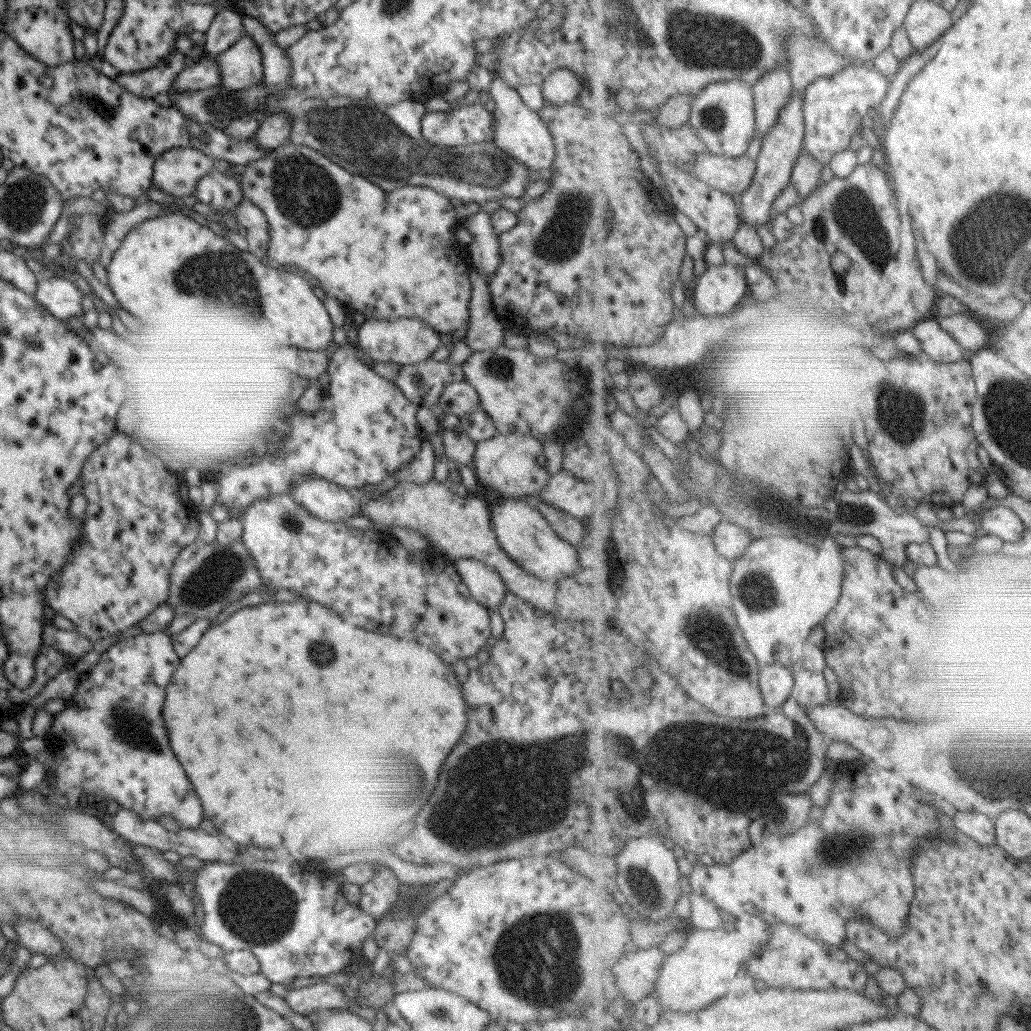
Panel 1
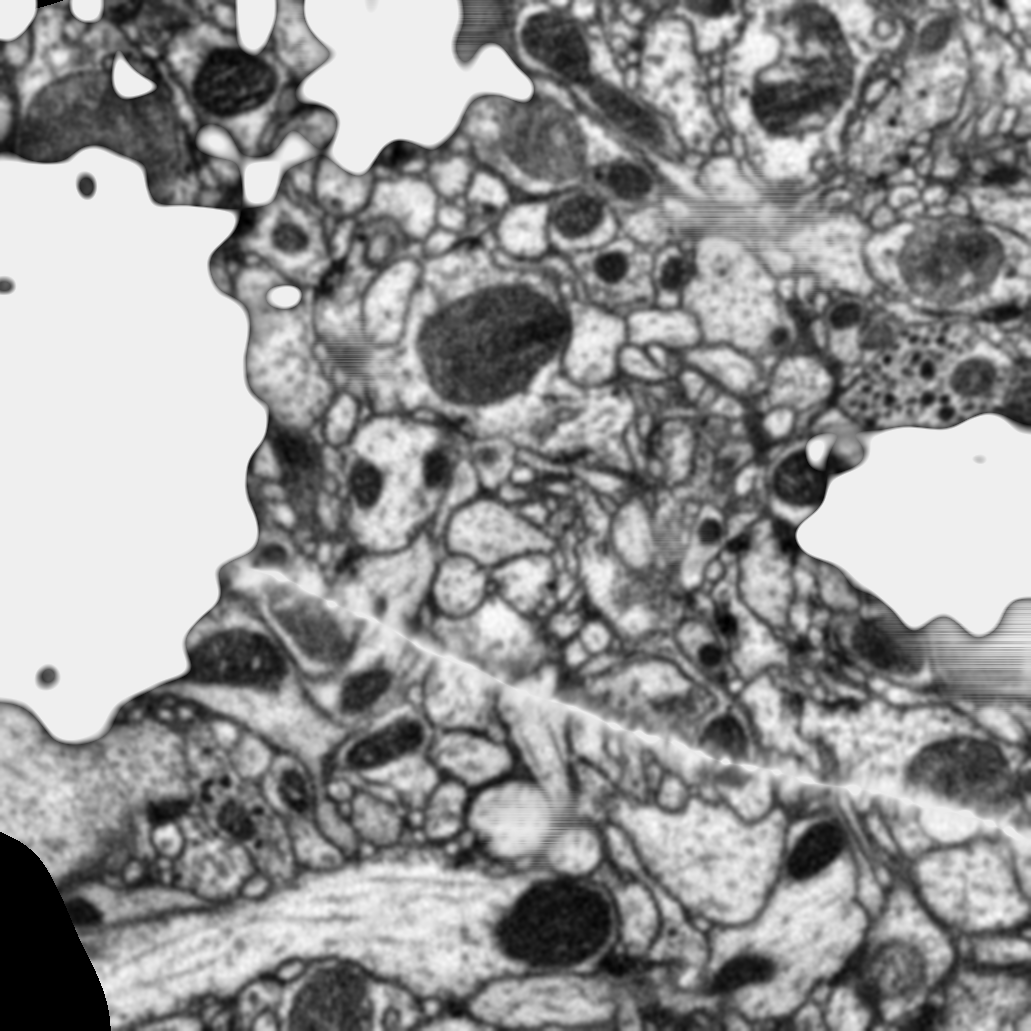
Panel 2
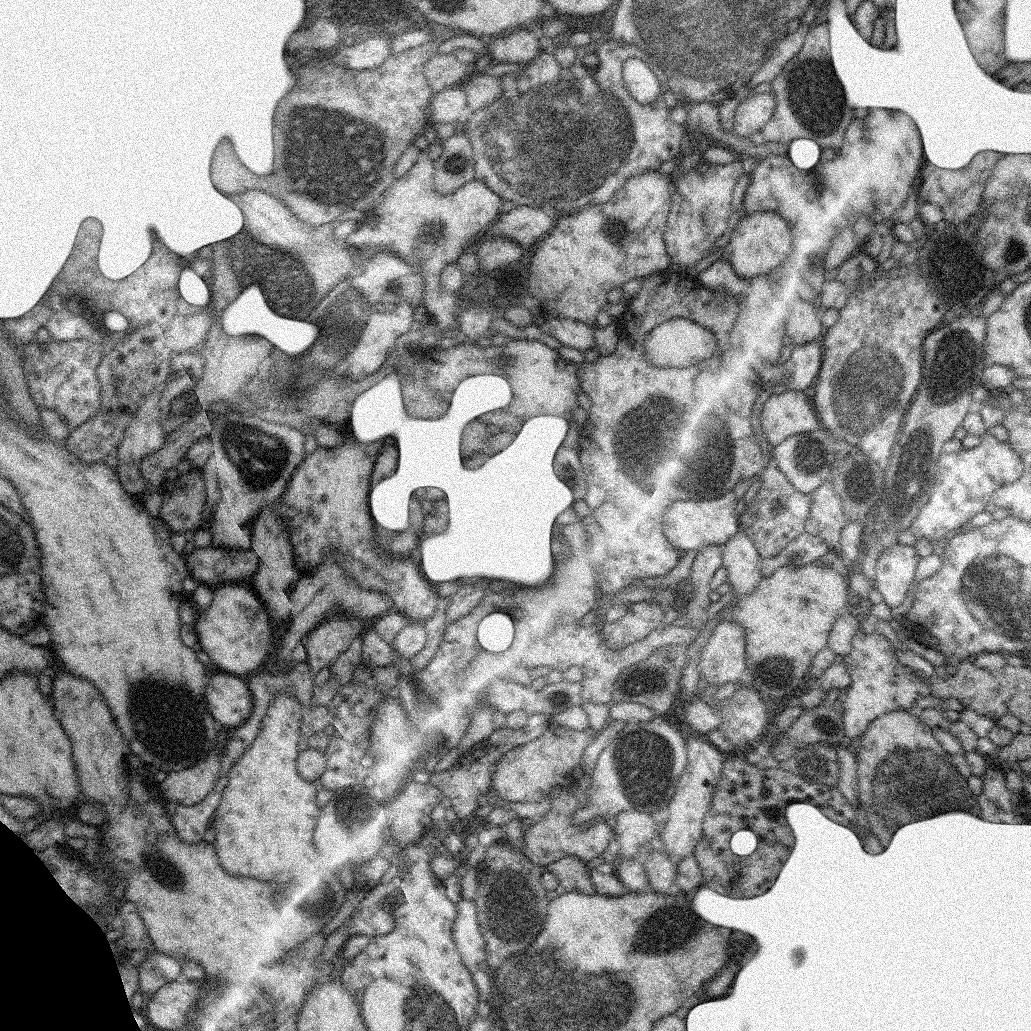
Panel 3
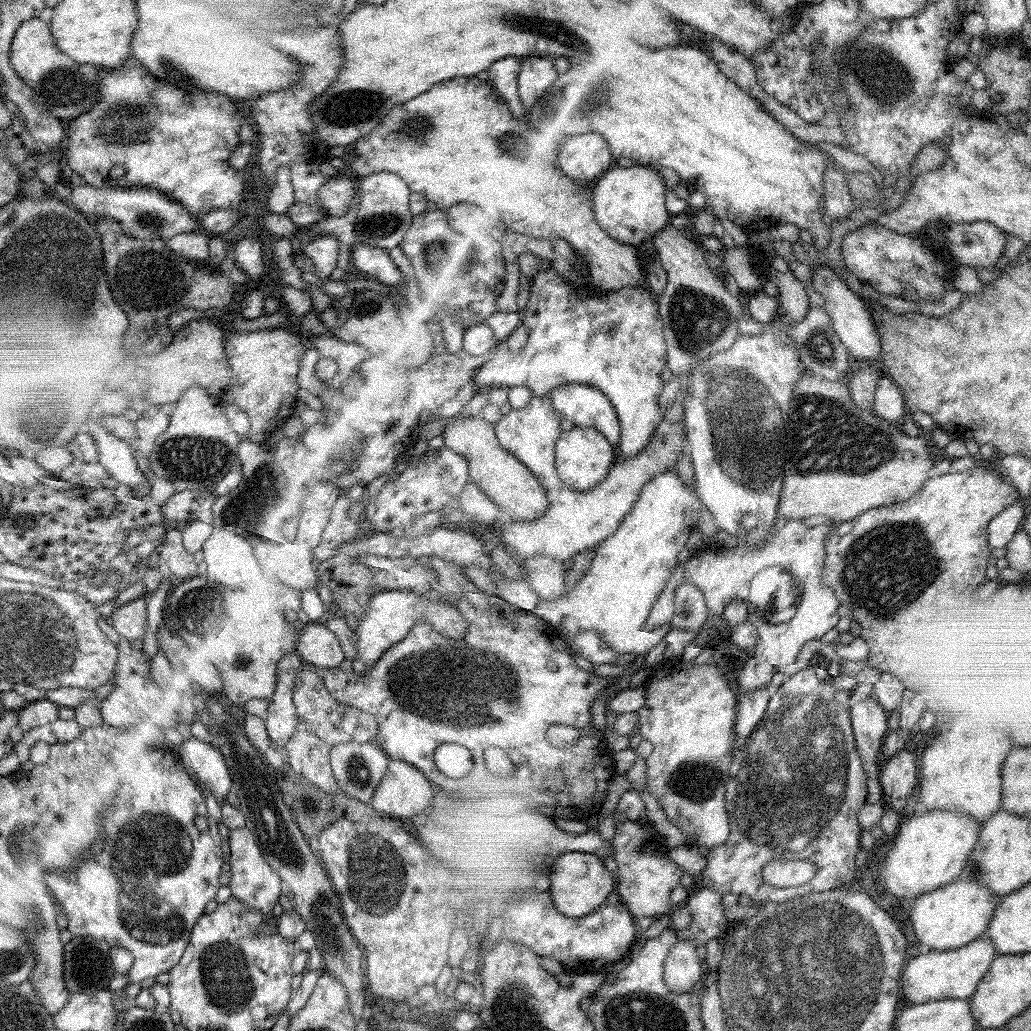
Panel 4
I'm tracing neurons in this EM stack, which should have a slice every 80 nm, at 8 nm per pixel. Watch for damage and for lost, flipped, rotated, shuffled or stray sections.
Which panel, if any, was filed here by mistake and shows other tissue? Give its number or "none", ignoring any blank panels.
1

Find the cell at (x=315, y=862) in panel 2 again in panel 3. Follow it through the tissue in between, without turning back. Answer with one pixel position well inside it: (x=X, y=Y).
(x=145, y=435)

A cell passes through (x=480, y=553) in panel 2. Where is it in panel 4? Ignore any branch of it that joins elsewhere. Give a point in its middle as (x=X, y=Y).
(x=513, y=489)

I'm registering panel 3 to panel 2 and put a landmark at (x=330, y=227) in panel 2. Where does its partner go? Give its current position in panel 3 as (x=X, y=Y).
(x=721, y=252)

